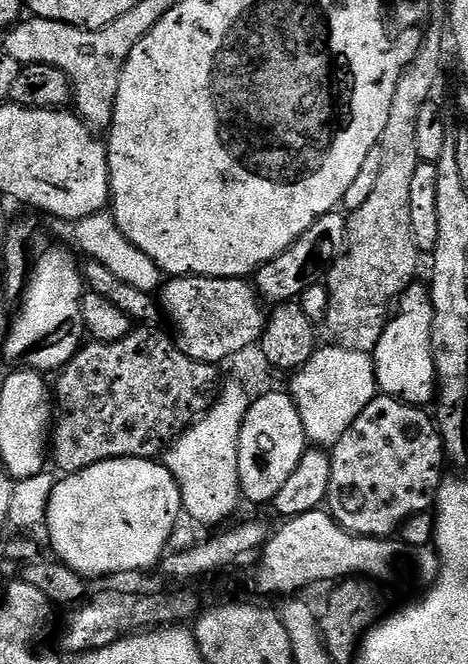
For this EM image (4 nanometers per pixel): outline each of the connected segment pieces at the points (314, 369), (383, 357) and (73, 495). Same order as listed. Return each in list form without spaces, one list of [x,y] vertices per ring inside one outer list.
[[[335,346],[317,347],[315,354],[306,363],[295,369],[290,387],[292,401],[302,414],[302,426],[309,441],[316,446],[335,442],[350,430],[350,422],[362,414],[370,399],[370,356],[366,352],[355,352]]]
[[[420,282],[409,284],[374,353],[374,384],[383,395],[417,406],[428,406],[435,401],[436,371],[430,344],[433,322],[434,310],[427,287]]]
[[[142,458],[103,460],[55,481],[46,519],[48,540],[56,551],[55,559],[85,578],[116,576],[119,572],[140,572],[143,568],[155,569],[165,555],[164,547],[180,516],[182,520],[183,507],[178,482],[163,462]]]

